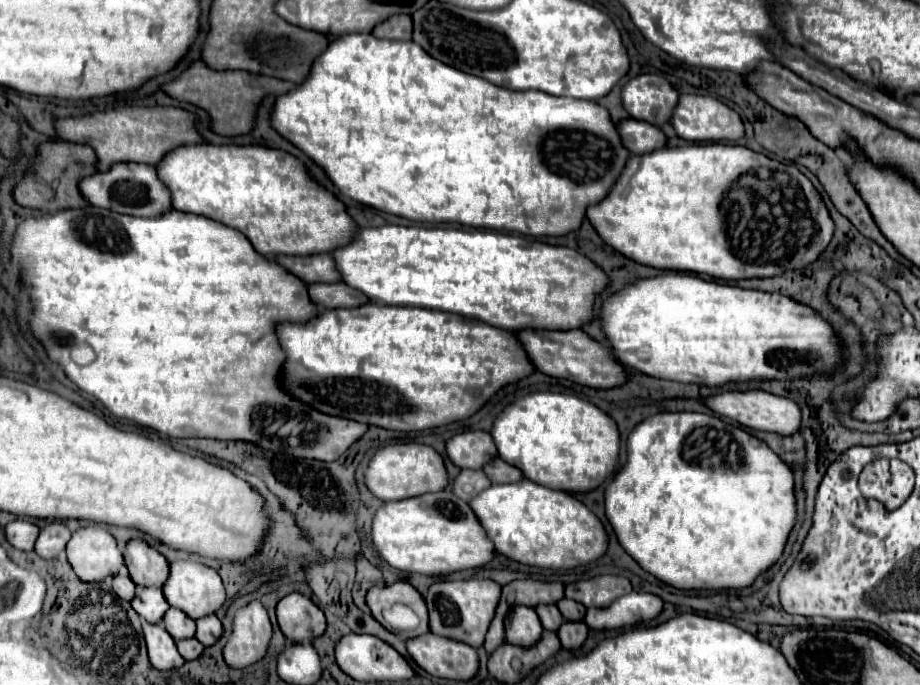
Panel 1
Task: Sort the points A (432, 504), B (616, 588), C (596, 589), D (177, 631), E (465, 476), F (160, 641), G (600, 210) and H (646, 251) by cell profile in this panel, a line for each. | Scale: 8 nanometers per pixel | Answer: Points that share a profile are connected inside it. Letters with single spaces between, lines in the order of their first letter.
A
B C
D
E
F
G H

